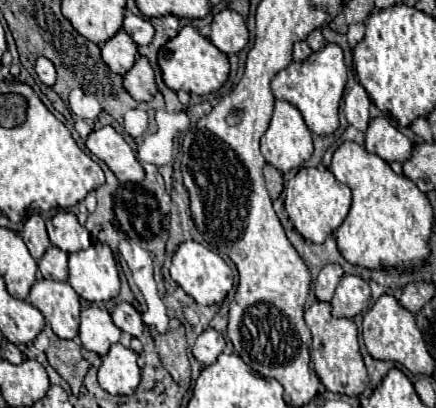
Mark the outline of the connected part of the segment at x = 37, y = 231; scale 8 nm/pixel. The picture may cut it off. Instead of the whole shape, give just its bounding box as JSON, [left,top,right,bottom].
[23,215,51,259]

